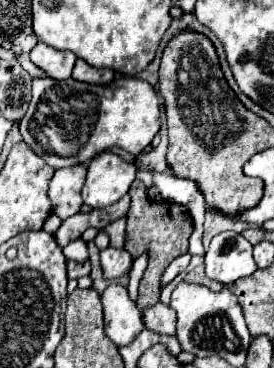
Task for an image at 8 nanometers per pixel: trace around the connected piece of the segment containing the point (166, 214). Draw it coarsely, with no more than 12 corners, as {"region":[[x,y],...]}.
{"region":[[140,180],[132,206],[124,248],[148,252],[138,306],[160,300],[160,276],[188,252],[194,232],[190,210],[152,202]]}

